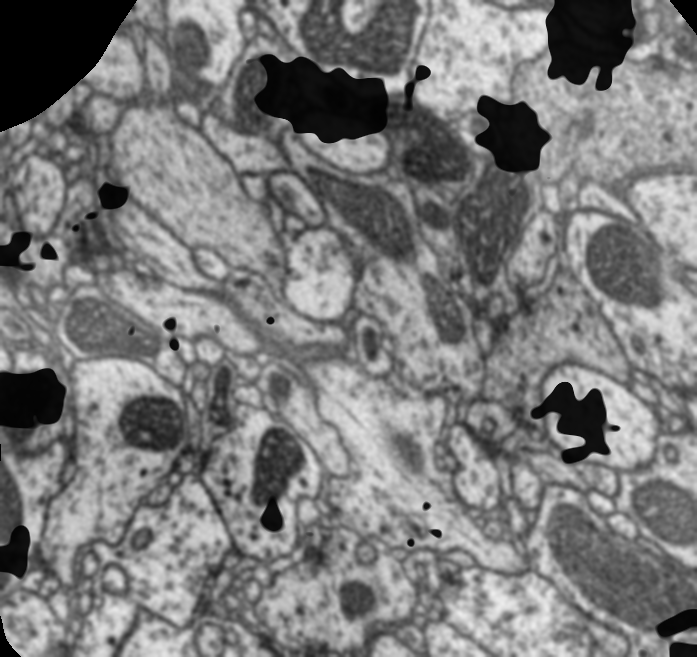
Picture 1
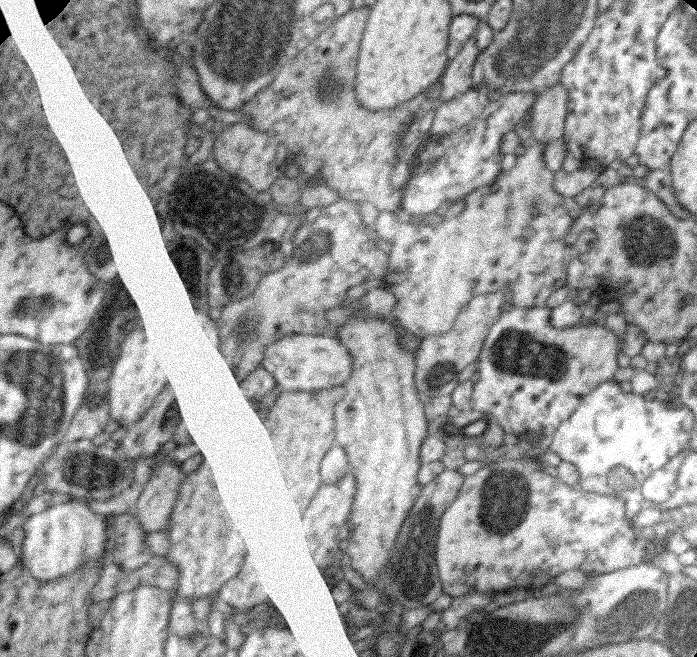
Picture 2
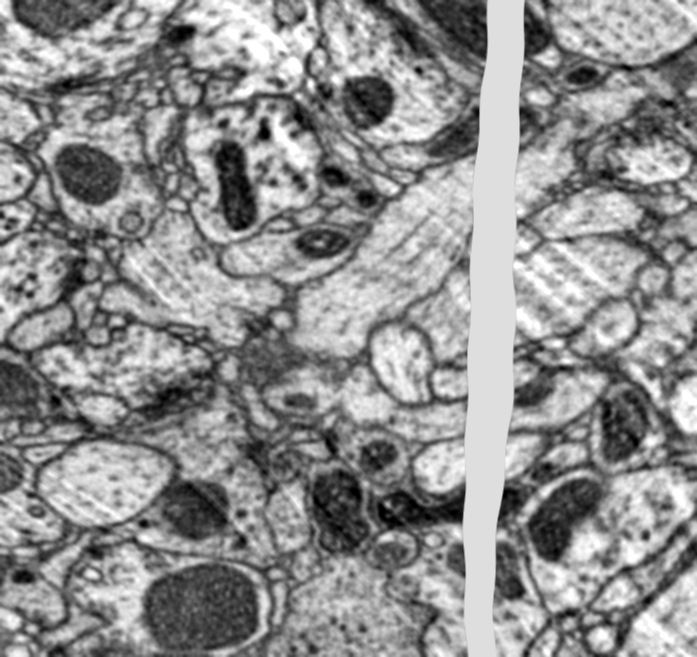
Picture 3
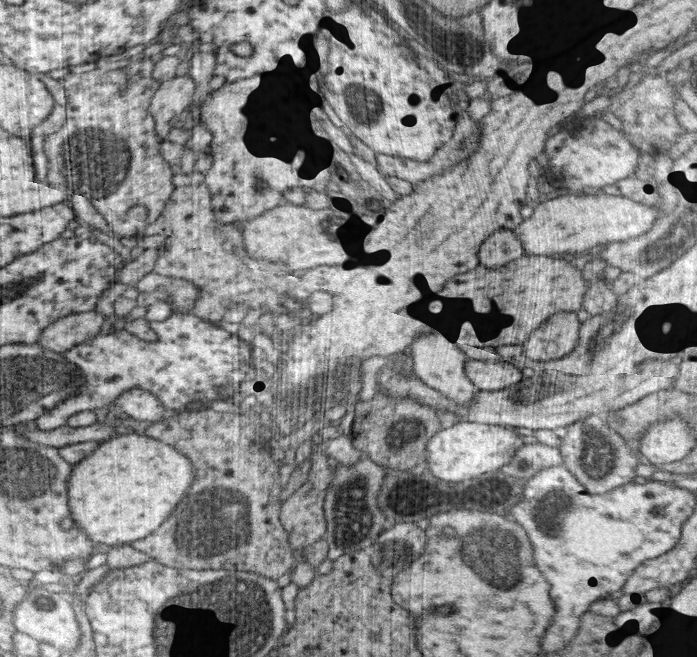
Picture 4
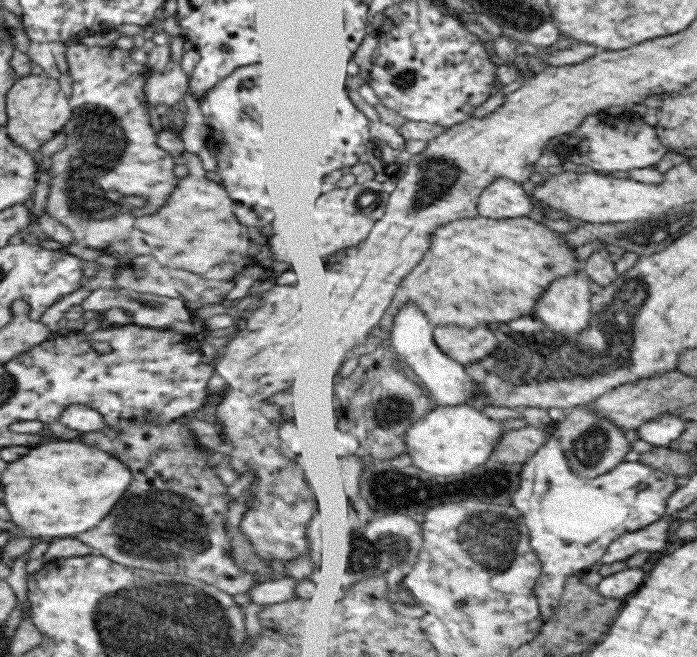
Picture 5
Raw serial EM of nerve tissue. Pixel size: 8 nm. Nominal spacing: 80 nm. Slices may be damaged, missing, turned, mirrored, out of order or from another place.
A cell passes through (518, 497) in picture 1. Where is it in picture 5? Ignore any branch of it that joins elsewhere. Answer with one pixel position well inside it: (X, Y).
(78, 417)

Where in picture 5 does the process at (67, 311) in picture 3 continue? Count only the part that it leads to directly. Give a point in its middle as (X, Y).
(20, 336)

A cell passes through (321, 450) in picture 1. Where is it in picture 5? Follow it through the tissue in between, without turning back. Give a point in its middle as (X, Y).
(332, 221)

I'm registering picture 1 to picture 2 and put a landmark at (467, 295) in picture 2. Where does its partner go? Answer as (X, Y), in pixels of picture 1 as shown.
(353, 446)

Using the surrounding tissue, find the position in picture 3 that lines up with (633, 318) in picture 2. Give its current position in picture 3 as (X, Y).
(148, 133)

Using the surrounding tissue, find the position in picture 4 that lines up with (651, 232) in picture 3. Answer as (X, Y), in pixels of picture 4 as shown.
(611, 252)

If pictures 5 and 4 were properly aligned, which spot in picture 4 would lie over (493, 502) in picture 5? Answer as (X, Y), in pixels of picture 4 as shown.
(494, 511)

